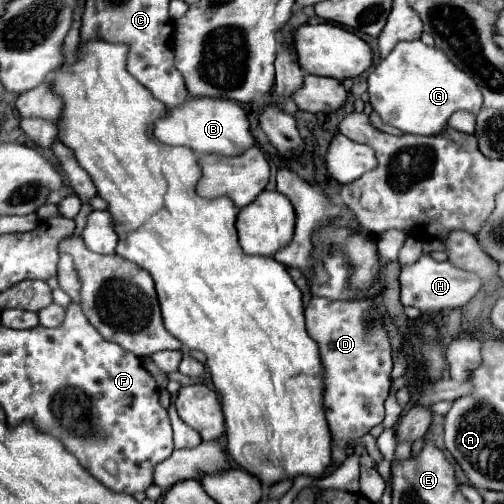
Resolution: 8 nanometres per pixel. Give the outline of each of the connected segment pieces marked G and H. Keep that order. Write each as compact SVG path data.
M414 40L414 42L404 42L404 44L396 44L396 48L368 74L368 96L370 96L370 104L374 108L374 112L380 116L380 120L388 126L394 126L406 134L420 134L420 136L436 136L436 132L444 132L448 118L458 112L470 112L476 114L482 108L482 92L476 86L476 82L466 74L460 72L460 68L456 68L448 56L444 56L444 52L440 52L438 48L430 48L426 46L422 40Z
M424 254L416 264L402 268L400 286L402 286L402 304L404 306L414 306L424 314L436 314L440 310L462 308L464 304L468 304L480 292L480 288L484 286L484 280L474 272L456 268L448 260L436 262L428 254Z

